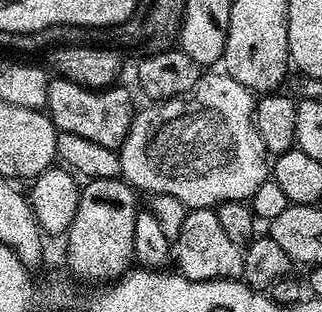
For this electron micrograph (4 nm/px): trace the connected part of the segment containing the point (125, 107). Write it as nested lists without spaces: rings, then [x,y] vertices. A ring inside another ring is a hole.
[[[50,79],[47,90],[47,115],[54,126],[62,132],[74,132],[99,146],[120,149],[129,133],[129,127],[135,115],[133,100],[129,92],[120,86],[103,89],[87,88],[84,84],[76,84],[73,80]]]

